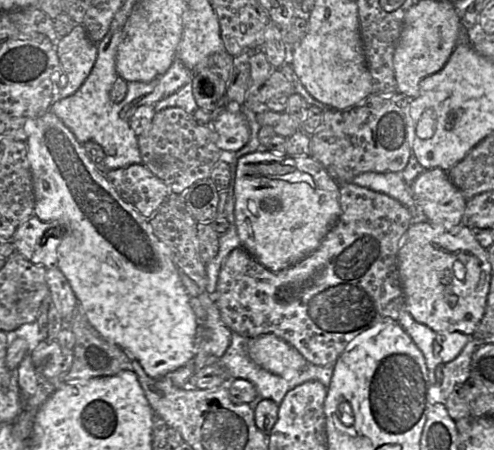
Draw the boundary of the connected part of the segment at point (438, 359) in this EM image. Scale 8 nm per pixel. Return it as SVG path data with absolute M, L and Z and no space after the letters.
M405 308L399 313L398 324L423 354L430 384L439 391L435 368L455 359L469 341L470 336L459 332L436 333L414 321Z

